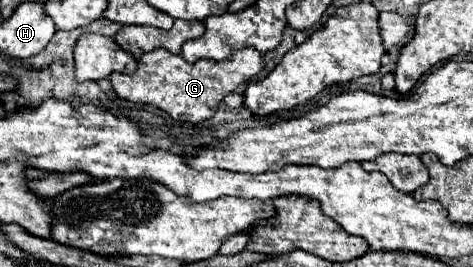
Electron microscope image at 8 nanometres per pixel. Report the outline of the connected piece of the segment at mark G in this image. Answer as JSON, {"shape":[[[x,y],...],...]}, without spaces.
{"shape":[[[245,47],[233,53],[233,57],[227,61],[203,59],[197,63],[187,63],[181,55],[173,55],[167,49],[153,49],[139,59],[139,67],[133,75],[113,73],[111,83],[121,99],[163,109],[175,121],[199,123],[213,117],[223,97],[237,89],[241,83],[255,77],[263,65],[263,55],[253,47]]]}

